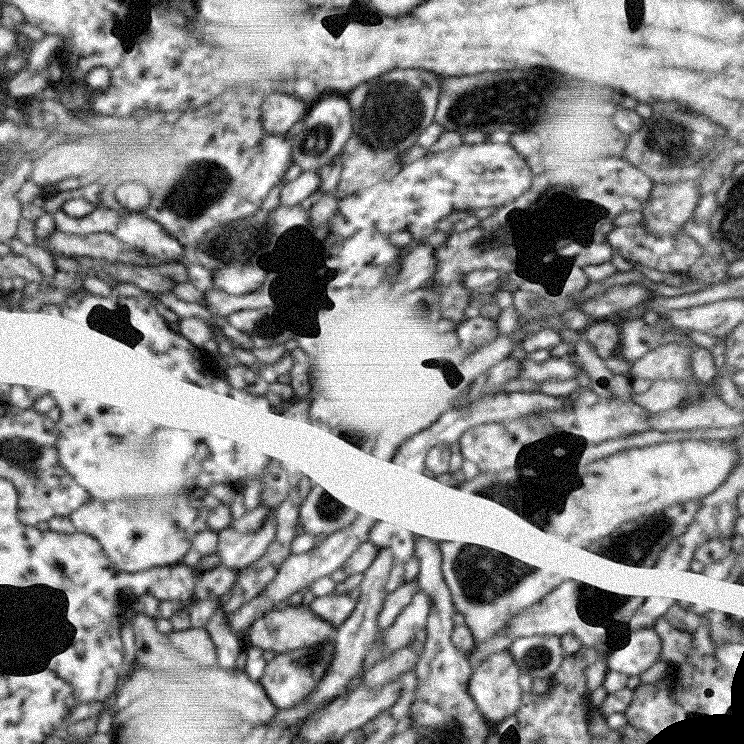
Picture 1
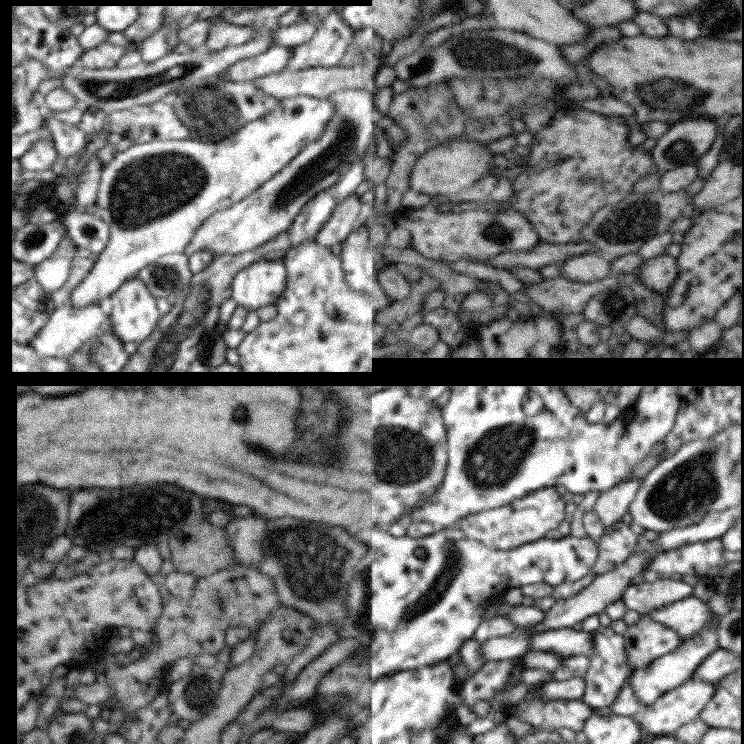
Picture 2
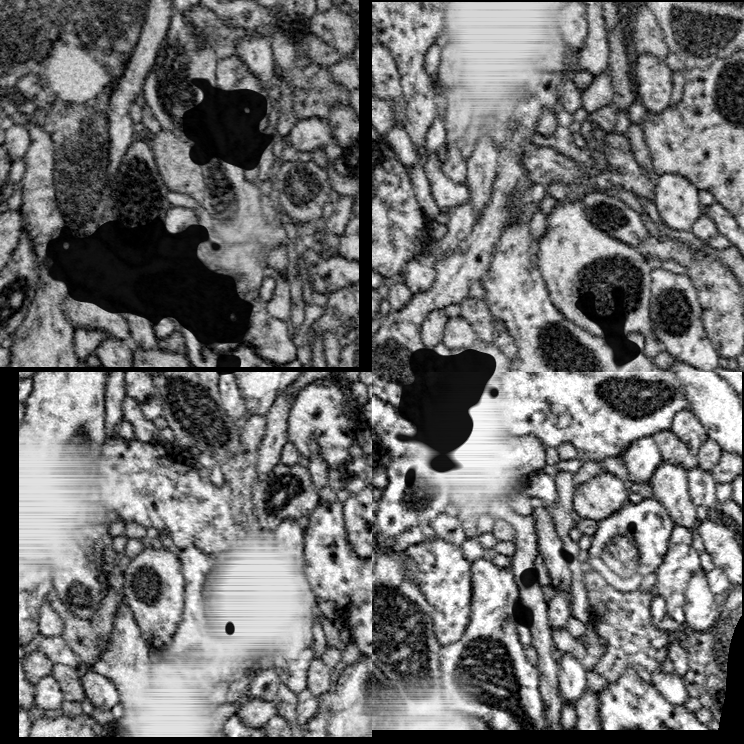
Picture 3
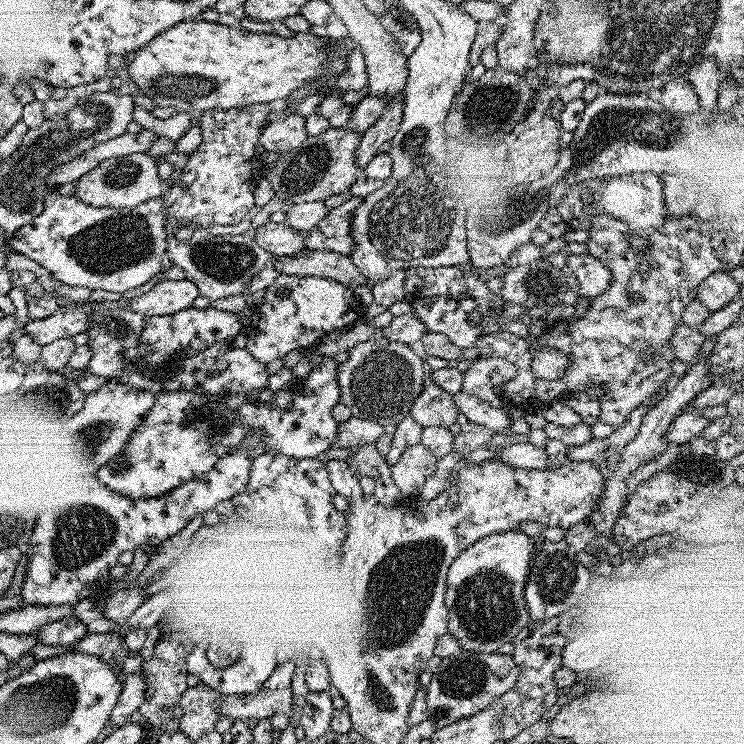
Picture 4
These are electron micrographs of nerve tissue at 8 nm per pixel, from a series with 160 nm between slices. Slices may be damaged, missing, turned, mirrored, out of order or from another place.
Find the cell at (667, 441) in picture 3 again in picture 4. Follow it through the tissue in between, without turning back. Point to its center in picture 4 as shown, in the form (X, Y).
(315, 720)

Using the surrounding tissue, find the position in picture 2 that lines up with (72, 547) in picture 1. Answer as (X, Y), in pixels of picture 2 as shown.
(441, 543)

